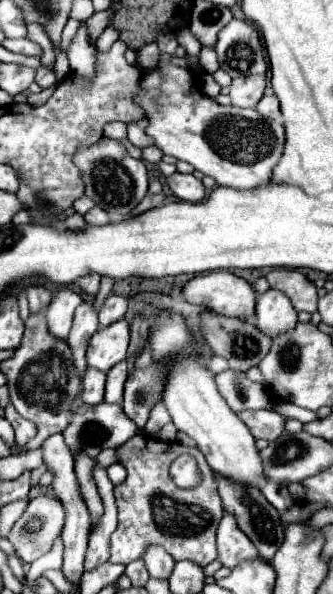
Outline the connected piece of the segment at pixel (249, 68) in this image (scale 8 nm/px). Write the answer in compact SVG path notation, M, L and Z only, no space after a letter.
M234 18L218 34L216 54L220 68L232 78L266 72L266 56L260 42L260 34L250 20Z

